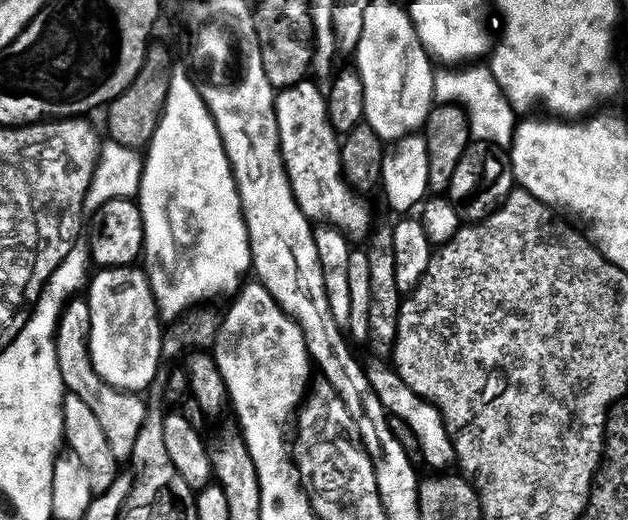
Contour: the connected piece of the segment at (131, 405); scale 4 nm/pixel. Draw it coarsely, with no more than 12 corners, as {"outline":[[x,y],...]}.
{"outline":[[91,305],[59,318],[57,355],[68,392],[97,413],[113,453],[135,454],[147,403],[118,391],[91,360]]}

